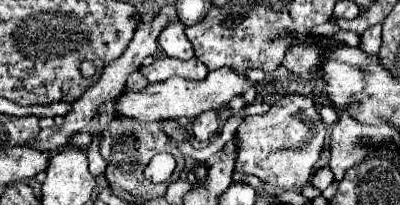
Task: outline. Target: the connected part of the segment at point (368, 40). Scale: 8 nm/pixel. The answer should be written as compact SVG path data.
M375 25L371 29L367 29L361 35L361 45L359 45L365 53L379 53L381 47L381 25Z

